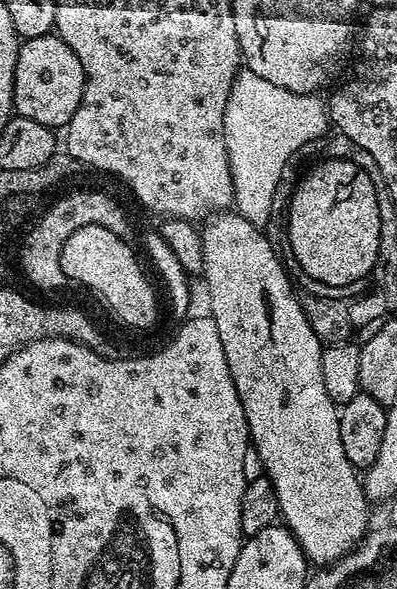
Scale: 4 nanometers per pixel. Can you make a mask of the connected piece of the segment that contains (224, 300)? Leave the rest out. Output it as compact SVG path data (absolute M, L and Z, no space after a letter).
M214 213L201 224L200 232L203 243L203 269L201 274L204 278L206 277L206 291L210 294L208 314L210 318L216 321L216 329L220 333L220 345L224 345L224 357L228 361L230 376L236 385L242 408L246 414L248 435L252 440L253 450L258 452L262 462L265 478L269 479L270 484L274 487L281 522L293 533L300 545L300 549L311 564L332 564L340 556L351 550L367 534L366 506L368 506L368 500L359 476L358 479L354 476L357 475L356 469L350 464L348 457L344 457L344 445L340 441L339 408L336 406L334 399L328 397L328 389L324 389L324 373L320 369L320 357L322 356L324 343L312 331L312 326L309 325L308 317L302 308L303 300L294 296L294 291L290 288L290 279L286 276L285 269L282 268L285 267L283 260L279 259L277 252L272 249L263 228L252 225L244 216L237 213Z

